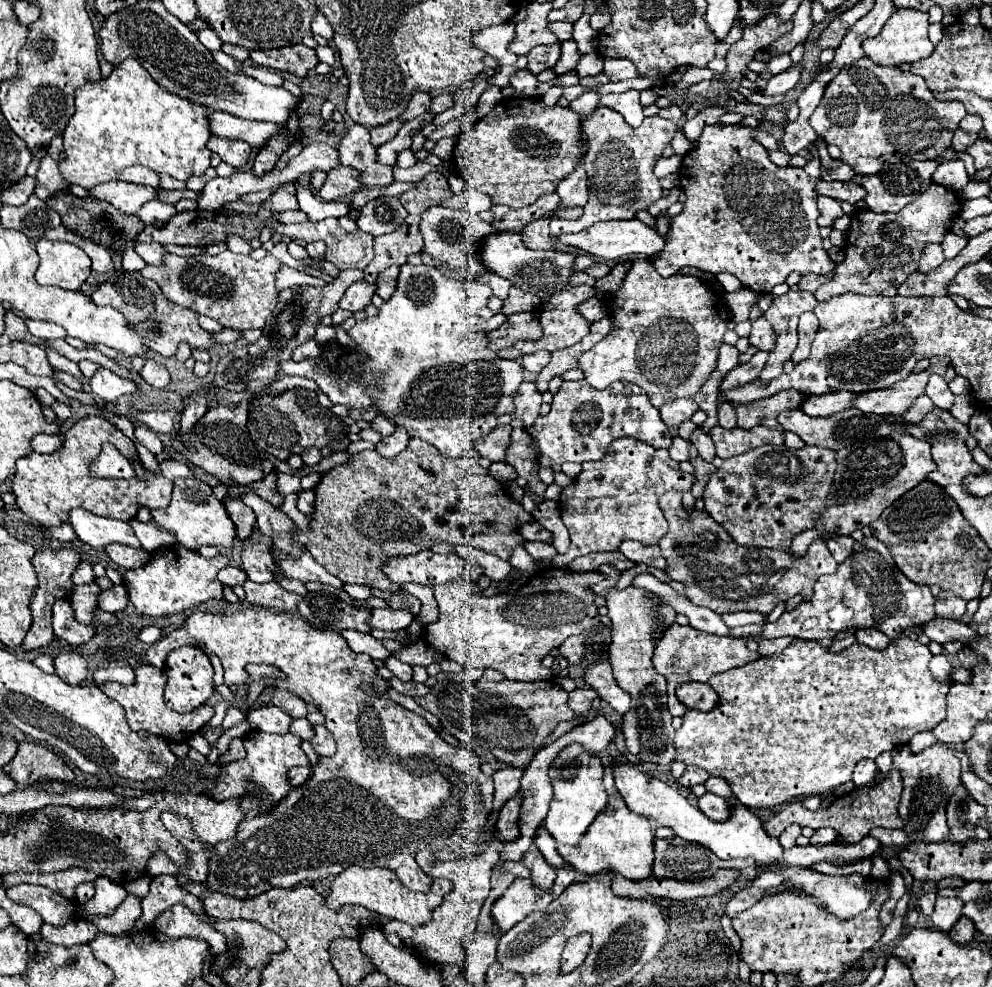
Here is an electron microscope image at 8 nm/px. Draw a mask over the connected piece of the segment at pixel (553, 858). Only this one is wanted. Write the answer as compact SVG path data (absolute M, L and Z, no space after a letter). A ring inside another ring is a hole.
M540 825L540 827L536 829L534 845L540 849L540 853L544 855L546 863L552 865L554 869L560 869L560 867L572 867L570 863L564 863L564 859L560 859L558 851L556 851L556 841L552 839L552 835L548 835L548 831L544 831L544 825Z

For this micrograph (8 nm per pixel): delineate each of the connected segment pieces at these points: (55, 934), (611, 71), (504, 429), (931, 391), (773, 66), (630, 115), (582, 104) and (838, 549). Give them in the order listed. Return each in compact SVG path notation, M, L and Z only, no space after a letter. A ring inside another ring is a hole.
M70 923L70 925L64 925L64 927L42 925L40 933L42 933L42 937L44 937L46 941L50 941L50 943L70 947L70 945L78 945L78 943L88 943L88 941L92 941L100 931L98 931L96 927L86 925L86 923Z
M604 59L604 73L612 83L636 77L636 67L626 59Z
M498 425L486 437L478 439L476 449L478 449L480 457L486 457L492 463L504 461L508 447L510 447L510 433L512 433L510 425Z
M930 375L930 381L928 381L928 387L926 387L926 395L934 401L936 407L940 409L950 409L952 403L954 403L954 393L950 391L948 383L940 381L938 383L938 375Z
M778 55L778 57L772 57L772 61L768 61L768 69L760 75L760 79L756 81L756 85L758 85L758 91L762 91L764 87L766 87L766 83L768 83L768 79L772 77L772 75L778 75L778 73L782 73L782 71L786 71L788 67L790 67L790 55Z
M626 91L620 95L602 95L600 105L618 111L628 125L640 127L642 123L642 105L640 105L640 91Z
M586 91L582 97L578 97L576 101L570 103L570 107L580 113L580 115L586 115L586 113L592 113L596 107L598 107L598 99L600 95L594 93L594 91Z
M844 535L844 537L838 537L838 539L828 539L826 545L828 545L830 553L834 555L834 559L836 559L838 563L842 563L842 561L852 553L854 539L848 537L848 535Z

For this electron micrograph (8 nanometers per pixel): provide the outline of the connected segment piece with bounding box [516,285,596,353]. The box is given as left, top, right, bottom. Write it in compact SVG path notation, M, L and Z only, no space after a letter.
M576 285L576 287L566 287L558 293L554 293L550 299L546 299L540 307L538 307L538 319L540 319L540 325L542 325L542 337L538 341L520 341L516 343L516 349L520 349L522 353L536 353L536 351L558 351L558 349L564 349L564 347L570 347L574 343L578 343L580 339L584 339L590 331L590 323L578 313L578 307L592 299L596 295L596 289L594 287L588 287L588 285Z

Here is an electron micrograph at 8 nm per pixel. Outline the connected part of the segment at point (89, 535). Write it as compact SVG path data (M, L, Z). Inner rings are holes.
M74 509L70 511L70 525L74 527L80 541L96 549L104 549L112 543L124 543L134 549L142 549L138 537L134 535L132 527L126 521L100 517L84 509Z

